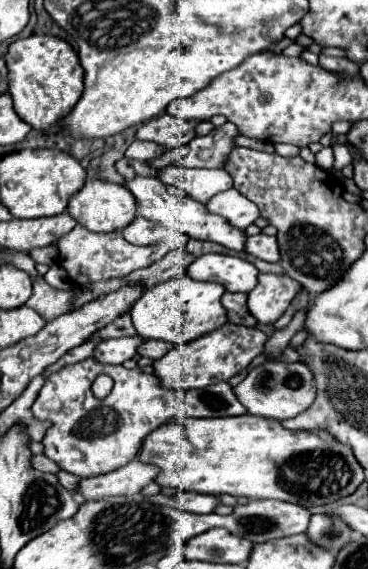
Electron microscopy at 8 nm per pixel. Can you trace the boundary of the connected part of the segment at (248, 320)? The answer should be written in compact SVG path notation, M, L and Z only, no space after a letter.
M225 293L221 297L221 303L227 309L227 317L229 317L231 323L239 323L239 325L247 325L247 327L257 325L255 317L247 309L247 295L243 295L243 293Z

